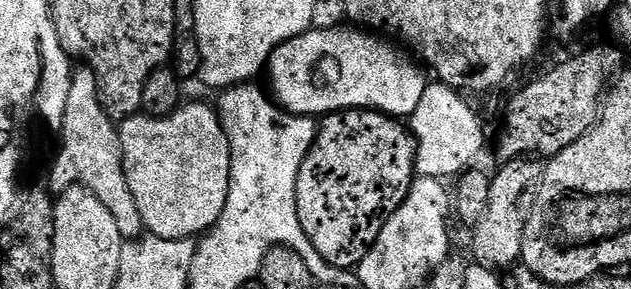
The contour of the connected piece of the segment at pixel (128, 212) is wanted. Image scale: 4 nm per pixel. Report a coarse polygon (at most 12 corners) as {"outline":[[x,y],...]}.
{"outline":[[77,66],[51,160],[59,193],[85,187],[125,240],[144,222],[126,185],[117,124]]}

